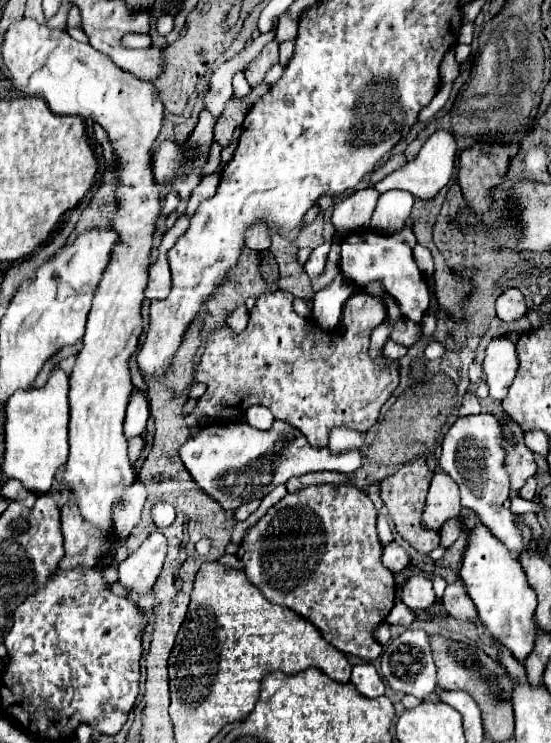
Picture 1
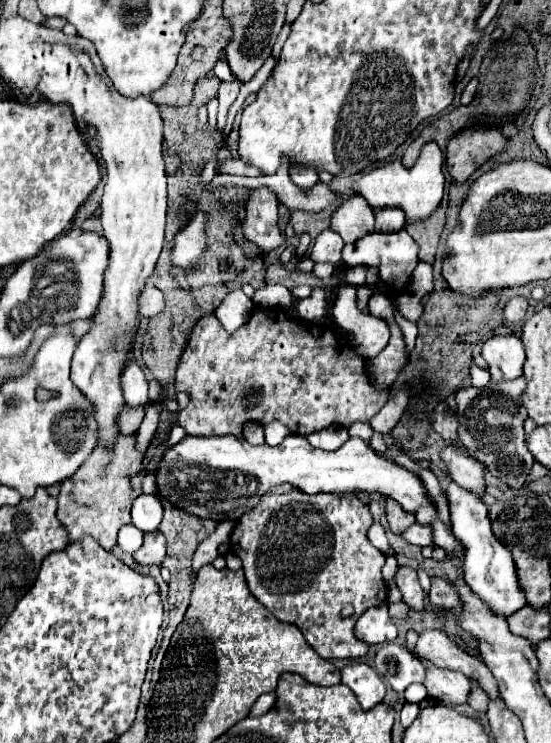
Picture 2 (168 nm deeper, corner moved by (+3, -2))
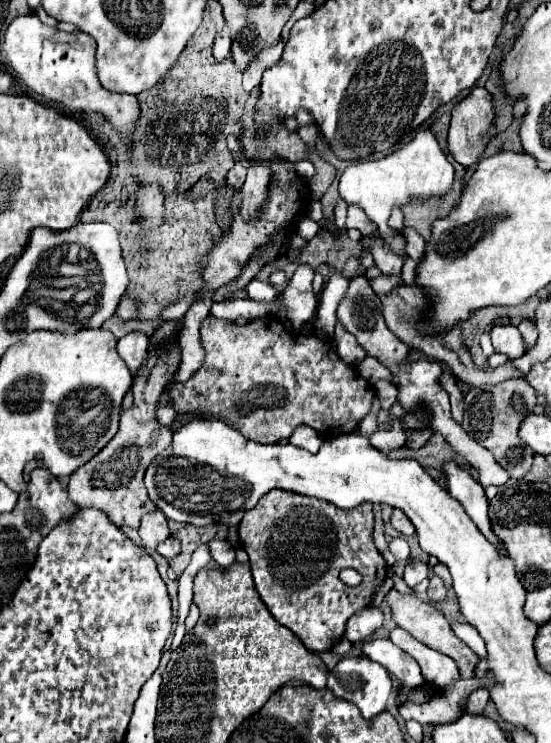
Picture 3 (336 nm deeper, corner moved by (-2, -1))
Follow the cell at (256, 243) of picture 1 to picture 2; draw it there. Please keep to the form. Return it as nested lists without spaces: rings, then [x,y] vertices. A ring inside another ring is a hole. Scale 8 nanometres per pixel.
[[[267,186],[249,190],[245,200],[243,234],[265,252],[285,246],[285,236],[277,226],[277,206],[279,200]]]

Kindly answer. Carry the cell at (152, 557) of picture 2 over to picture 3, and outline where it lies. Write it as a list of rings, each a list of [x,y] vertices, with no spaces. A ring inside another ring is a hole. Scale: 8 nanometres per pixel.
[[[156,509],[156,511],[142,517],[138,533],[140,533],[140,539],[142,539],[142,547],[146,551],[156,551],[156,547],[170,537],[168,519],[164,517],[164,513],[160,513]]]

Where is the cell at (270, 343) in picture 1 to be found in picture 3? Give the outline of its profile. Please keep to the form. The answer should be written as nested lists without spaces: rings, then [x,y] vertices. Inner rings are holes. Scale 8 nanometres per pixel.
[[[208,315],[200,327],[200,335],[206,351],[204,365],[184,385],[172,385],[170,389],[174,407],[180,413],[200,413],[200,417],[208,421],[226,421],[252,441],[274,443],[278,439],[288,439],[298,425],[310,425],[326,439],[338,437],[340,433],[352,433],[352,427],[372,407],[372,385],[352,363],[344,363],[336,355],[334,345],[328,339],[292,333],[274,315],[252,319],[246,325]]]

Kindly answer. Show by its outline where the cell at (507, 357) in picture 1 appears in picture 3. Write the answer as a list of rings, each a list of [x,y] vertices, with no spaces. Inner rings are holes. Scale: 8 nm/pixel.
[[[492,327],[492,345],[496,353],[504,353],[510,359],[522,357],[528,353],[528,345],[524,345],[524,339],[516,327]]]

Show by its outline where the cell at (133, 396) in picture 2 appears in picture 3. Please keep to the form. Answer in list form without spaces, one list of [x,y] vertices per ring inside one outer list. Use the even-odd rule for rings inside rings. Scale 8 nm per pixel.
[[[128,333],[118,341],[118,355],[124,359],[130,373],[138,375],[148,361],[148,337],[144,333]]]

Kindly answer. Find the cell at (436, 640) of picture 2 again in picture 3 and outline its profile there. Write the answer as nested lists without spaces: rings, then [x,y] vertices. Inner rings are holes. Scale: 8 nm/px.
[[[396,589],[388,591],[384,599],[386,599],[386,603],[390,605],[392,617],[394,617],[394,621],[396,621],[398,627],[406,629],[406,631],[408,631],[412,637],[416,637],[420,643],[424,643],[424,645],[428,645],[428,647],[432,647],[432,649],[436,649],[436,651],[440,651],[440,653],[452,657],[452,659],[458,663],[460,673],[474,673],[474,669],[478,667],[476,663],[480,663],[478,655],[476,655],[464,641],[460,641],[460,639],[454,635],[450,623],[446,621],[446,617],[444,617],[434,605],[424,603],[424,601],[420,601],[418,597],[400,595]]]

